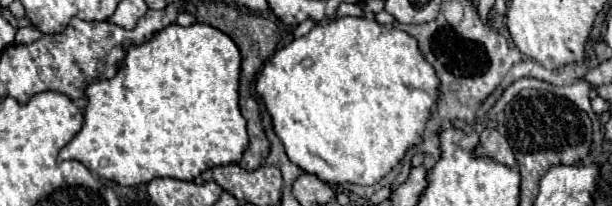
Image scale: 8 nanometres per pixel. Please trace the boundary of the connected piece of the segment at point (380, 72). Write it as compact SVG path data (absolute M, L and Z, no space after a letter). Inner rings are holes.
M338 17L334 21L326 21L326 25L316 25L308 35L294 39L292 43L288 43L286 47L278 49L262 67L262 71L256 77L256 95L264 101L266 111L272 117L272 125L274 125L274 133L280 137L286 155L290 157L290 161L294 165L298 165L302 171L316 175L320 181L326 181L330 185L346 185L346 183L356 183L356 185L374 185L378 183L392 167L396 167L400 163L400 159L404 157L404 153L420 143L420 135L424 131L424 125L430 117L430 111L438 99L438 77L432 69L430 63L426 63L426 59L422 57L418 43L414 37L410 37L408 33L394 29L394 27L386 27L376 23L370 17Z

